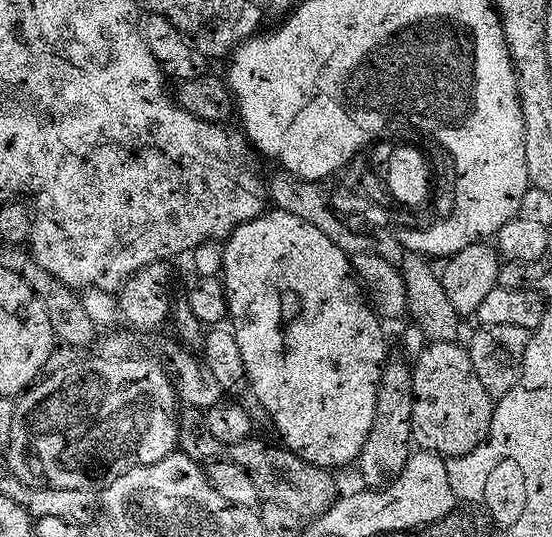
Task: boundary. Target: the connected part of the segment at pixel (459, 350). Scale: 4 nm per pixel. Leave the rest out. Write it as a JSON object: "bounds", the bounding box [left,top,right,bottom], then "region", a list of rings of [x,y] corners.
{"bounds":[411,341,495,459],"region":[[[458,341],[448,343],[427,342],[422,352],[416,356],[412,363],[413,375],[411,377],[411,393],[413,405],[411,411],[411,437],[415,448],[431,451],[433,455],[444,455],[454,459],[458,455],[466,455],[476,445],[486,440],[486,434],[492,421],[495,400],[480,385],[480,377],[472,369],[469,350],[462,347]]]}

